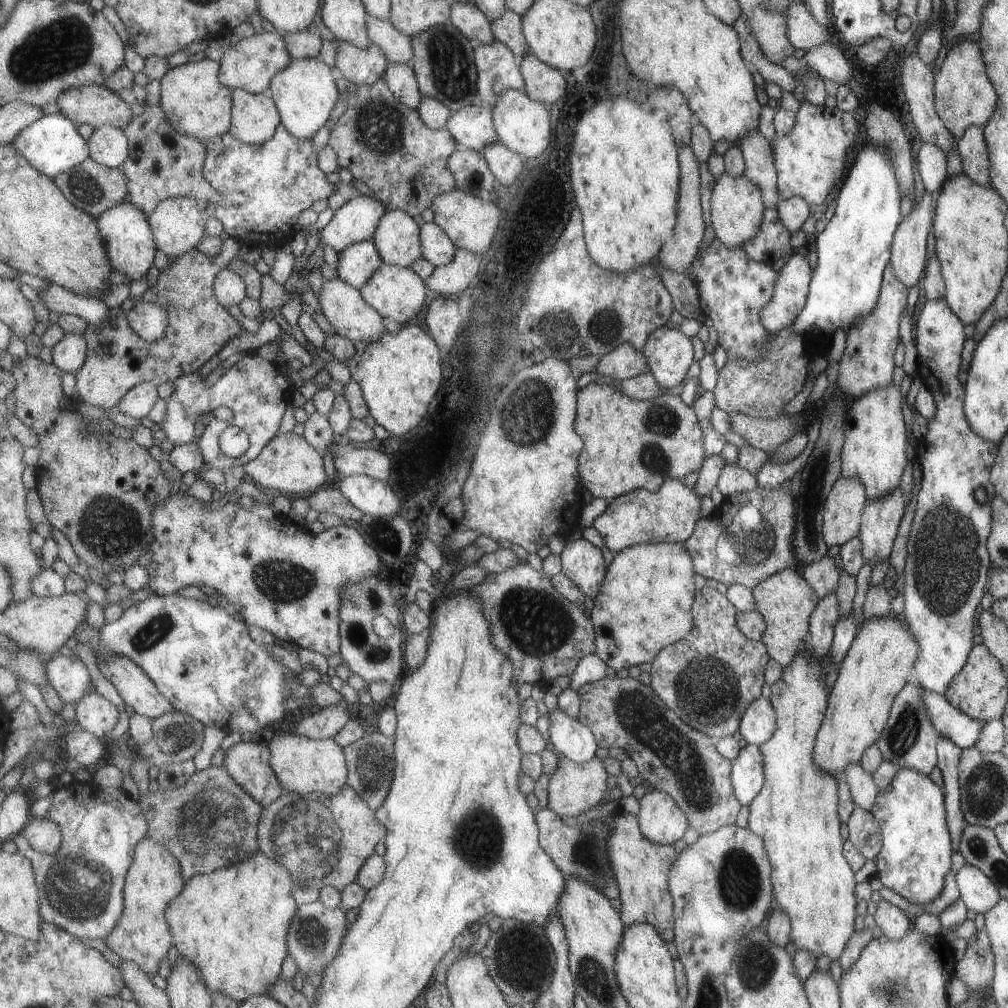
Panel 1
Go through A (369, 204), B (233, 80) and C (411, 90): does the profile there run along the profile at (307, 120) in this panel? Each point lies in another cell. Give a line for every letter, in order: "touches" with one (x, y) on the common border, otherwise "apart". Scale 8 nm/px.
A: apart
B: touches (277, 73)
C: apart

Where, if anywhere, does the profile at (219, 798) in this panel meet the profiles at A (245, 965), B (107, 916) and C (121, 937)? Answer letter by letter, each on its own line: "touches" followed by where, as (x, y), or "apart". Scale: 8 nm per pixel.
A: touches (224, 867)
B: touches (146, 816)
C: touches (171, 852)

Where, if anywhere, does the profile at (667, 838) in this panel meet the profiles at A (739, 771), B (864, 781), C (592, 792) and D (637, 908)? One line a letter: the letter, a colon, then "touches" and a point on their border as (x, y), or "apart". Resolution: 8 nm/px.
A: apart
B: apart
C: apart
D: touches (645, 836)

